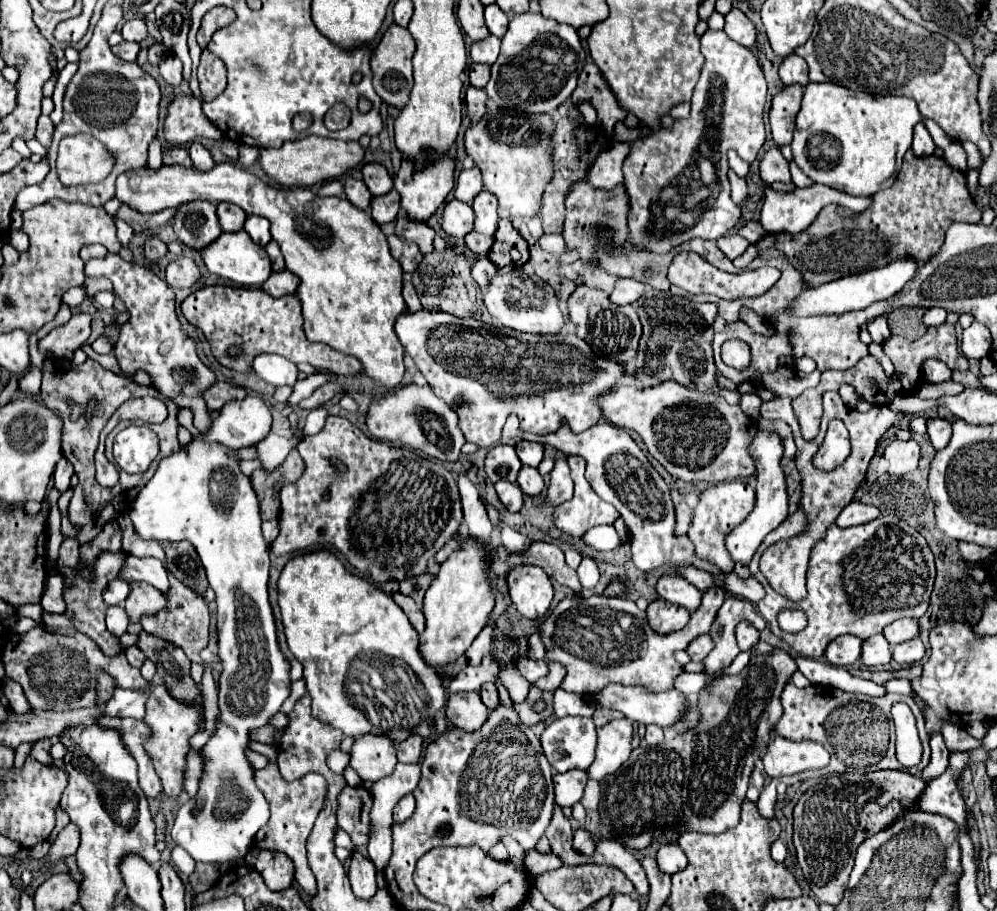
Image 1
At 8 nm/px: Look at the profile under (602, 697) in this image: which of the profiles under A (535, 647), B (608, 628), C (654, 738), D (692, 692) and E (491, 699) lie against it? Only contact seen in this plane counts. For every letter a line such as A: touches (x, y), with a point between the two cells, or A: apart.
A: apart
B: touches (631, 685)
C: touches (655, 724)
D: touches (681, 692)
E: apart

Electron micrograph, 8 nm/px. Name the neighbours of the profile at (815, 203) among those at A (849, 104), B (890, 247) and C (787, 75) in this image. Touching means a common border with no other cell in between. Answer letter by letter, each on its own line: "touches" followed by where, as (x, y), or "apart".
A: touches (841, 190)
B: touches (808, 226)
C: apart

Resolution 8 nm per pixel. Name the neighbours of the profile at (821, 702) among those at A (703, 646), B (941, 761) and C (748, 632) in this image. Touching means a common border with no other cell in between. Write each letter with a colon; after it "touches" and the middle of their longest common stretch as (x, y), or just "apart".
A: apart
B: touches (929, 753)
C: apart

